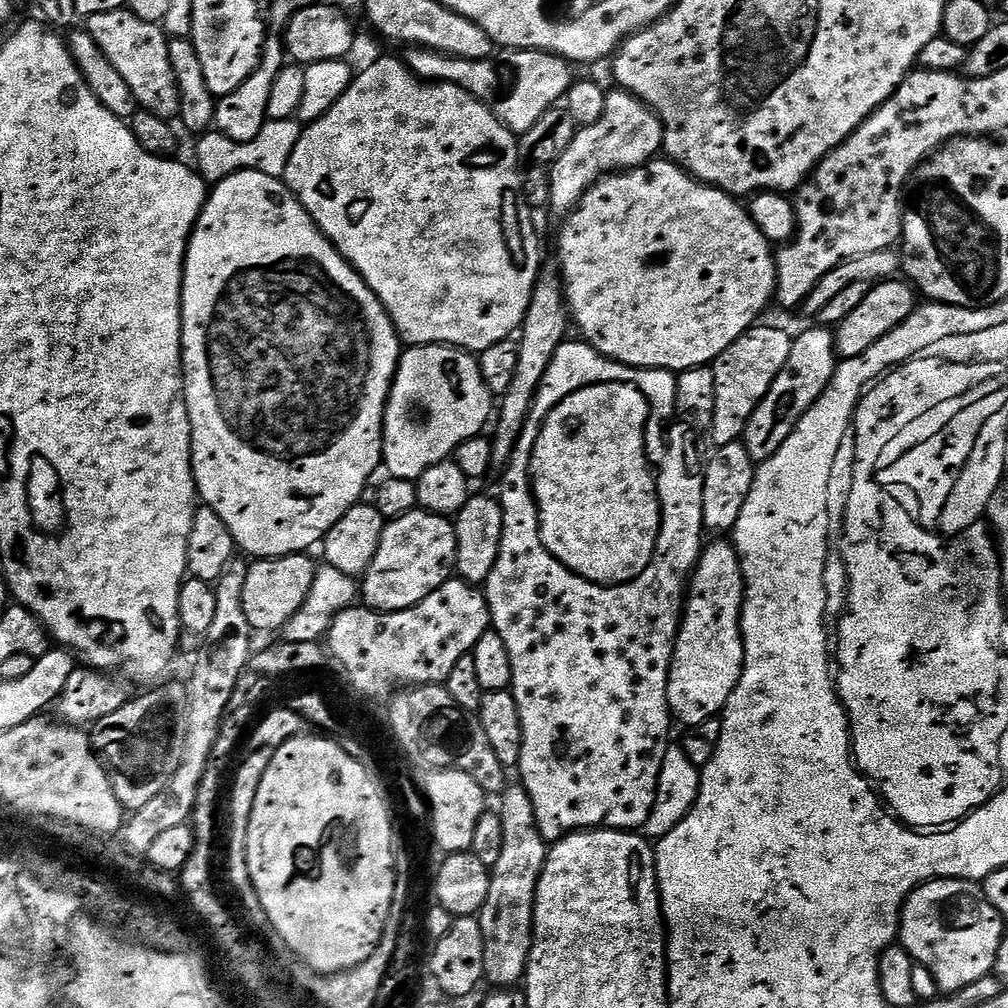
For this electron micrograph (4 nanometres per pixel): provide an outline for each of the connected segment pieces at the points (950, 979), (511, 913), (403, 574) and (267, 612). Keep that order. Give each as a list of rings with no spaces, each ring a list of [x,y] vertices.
[[[930,880],[908,895],[900,909],[899,943],[936,980],[941,993],[947,994],[978,982],[995,969],[998,946],[1006,938],[1006,921],[974,880]]]
[[[508,786],[498,796],[502,826],[502,854],[498,862],[490,869],[490,894],[486,894],[486,902],[481,906],[478,919],[482,926],[482,942],[486,962],[484,963],[484,979],[490,985],[500,990],[508,990],[525,979],[528,970],[528,955],[532,949],[532,919],[534,918],[534,906],[536,905],[536,887],[540,881],[540,875],[544,869],[544,863],[548,857],[549,845],[542,838],[536,819],[534,808],[530,802],[530,796],[522,786]]]
[[[417,510],[384,525],[378,554],[362,577],[362,600],[378,612],[397,612],[418,606],[453,575],[456,566],[456,525],[447,516]]]
[[[296,553],[272,560],[260,558],[249,565],[243,588],[243,608],[253,631],[282,629],[304,605],[318,569],[309,558],[309,555]]]

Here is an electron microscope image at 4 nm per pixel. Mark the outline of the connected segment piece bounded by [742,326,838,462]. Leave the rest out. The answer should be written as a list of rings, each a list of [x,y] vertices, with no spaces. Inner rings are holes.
[[[815,326],[808,328],[799,337],[793,339],[790,358],[786,358],[786,366],[774,378],[766,398],[754,410],[750,422],[746,426],[742,443],[750,450],[750,458],[757,462],[770,459],[776,453],[778,446],[790,438],[794,426],[818,402],[818,398],[828,389],[832,375],[838,367],[835,335],[827,327]]]

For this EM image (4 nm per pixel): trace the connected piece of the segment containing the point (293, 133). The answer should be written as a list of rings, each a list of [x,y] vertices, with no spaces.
[[[299,119],[265,120],[258,138],[250,138],[250,142],[234,142],[221,132],[209,130],[199,137],[196,144],[196,164],[205,181],[225,180],[235,172],[254,170],[262,174],[283,177],[286,166],[290,162],[290,154],[294,154],[294,146],[298,146],[302,125]]]

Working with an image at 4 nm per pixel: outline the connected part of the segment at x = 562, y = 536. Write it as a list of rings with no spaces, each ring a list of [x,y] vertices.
[[[610,382],[609,384],[595,384],[586,386],[574,394],[570,394],[557,408],[546,418],[542,430],[538,434],[538,442],[534,442],[534,454],[532,455],[532,491],[536,494],[536,505],[540,508],[540,537],[558,562],[562,562],[573,574],[586,578],[595,584],[625,584],[646,566],[650,566],[650,558],[654,558],[654,546],[658,542],[660,533],[660,493],[656,487],[656,478],[653,469],[648,463],[648,452],[644,448],[644,435],[648,425],[648,400],[638,390],[629,384],[622,382]]]

